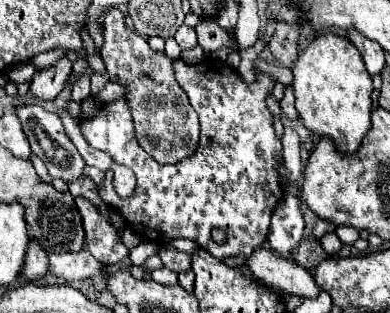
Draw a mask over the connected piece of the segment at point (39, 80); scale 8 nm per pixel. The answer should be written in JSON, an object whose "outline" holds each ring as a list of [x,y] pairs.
{"outline":[[[60,59],[54,67],[36,71],[30,83],[30,93],[44,101],[54,99],[64,89],[70,77],[70,69],[72,69],[72,63],[68,59]]]}

